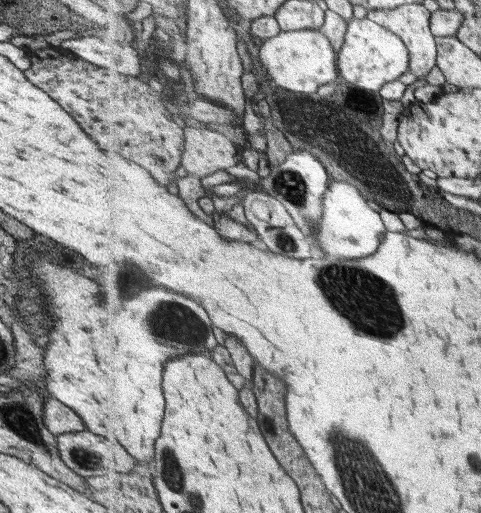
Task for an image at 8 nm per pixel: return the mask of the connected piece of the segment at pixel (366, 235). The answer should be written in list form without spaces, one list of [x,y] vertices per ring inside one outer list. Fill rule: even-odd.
[[[331,180],[323,197],[323,214],[319,221],[315,241],[327,257],[362,259],[378,251],[389,232],[380,211],[374,211],[358,187],[346,181]]]

